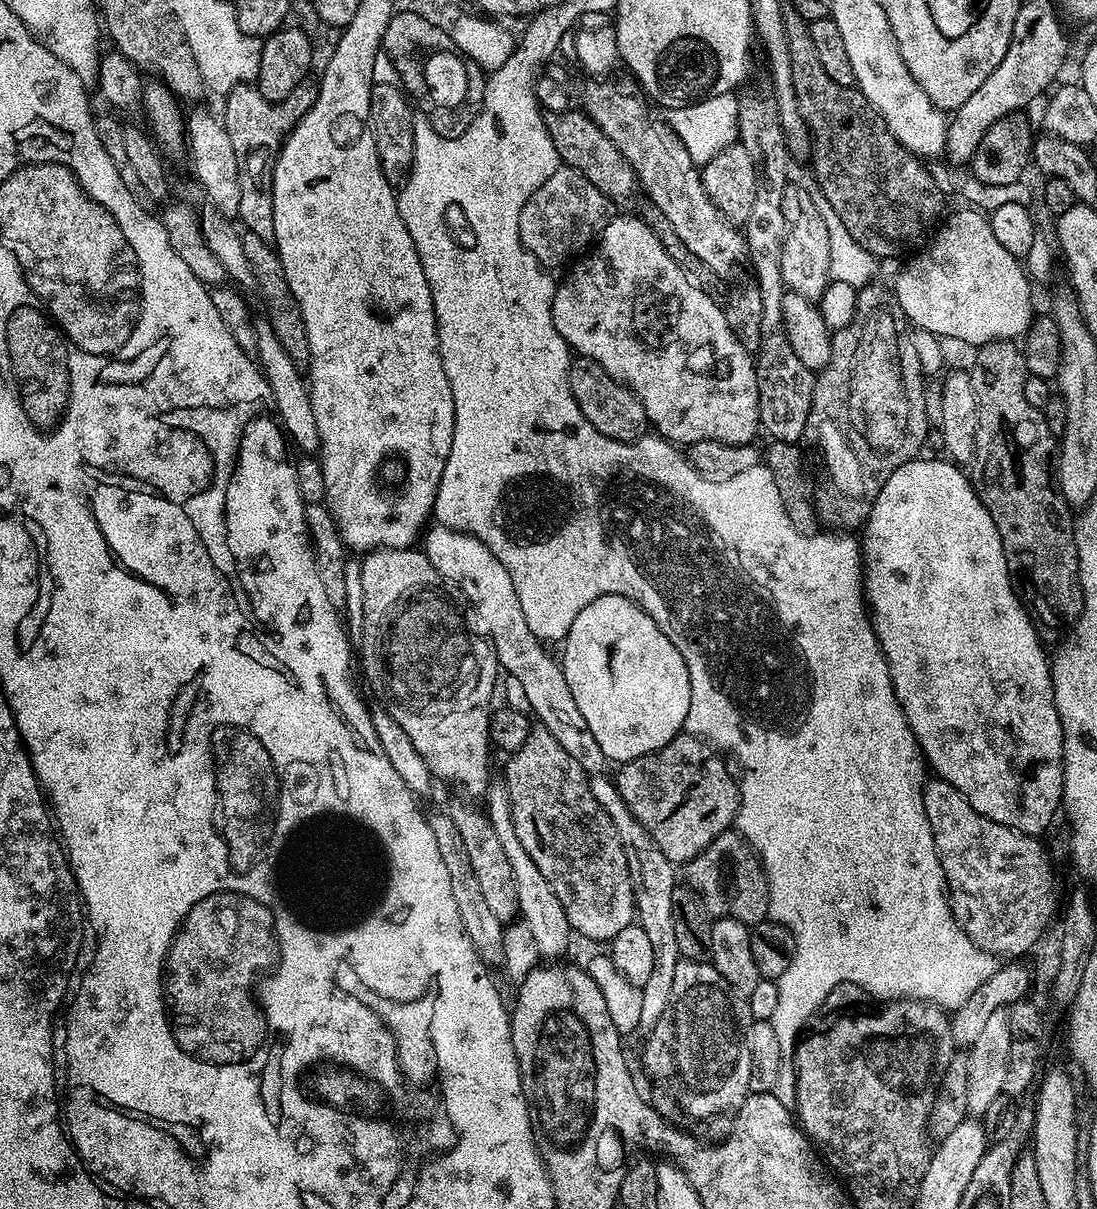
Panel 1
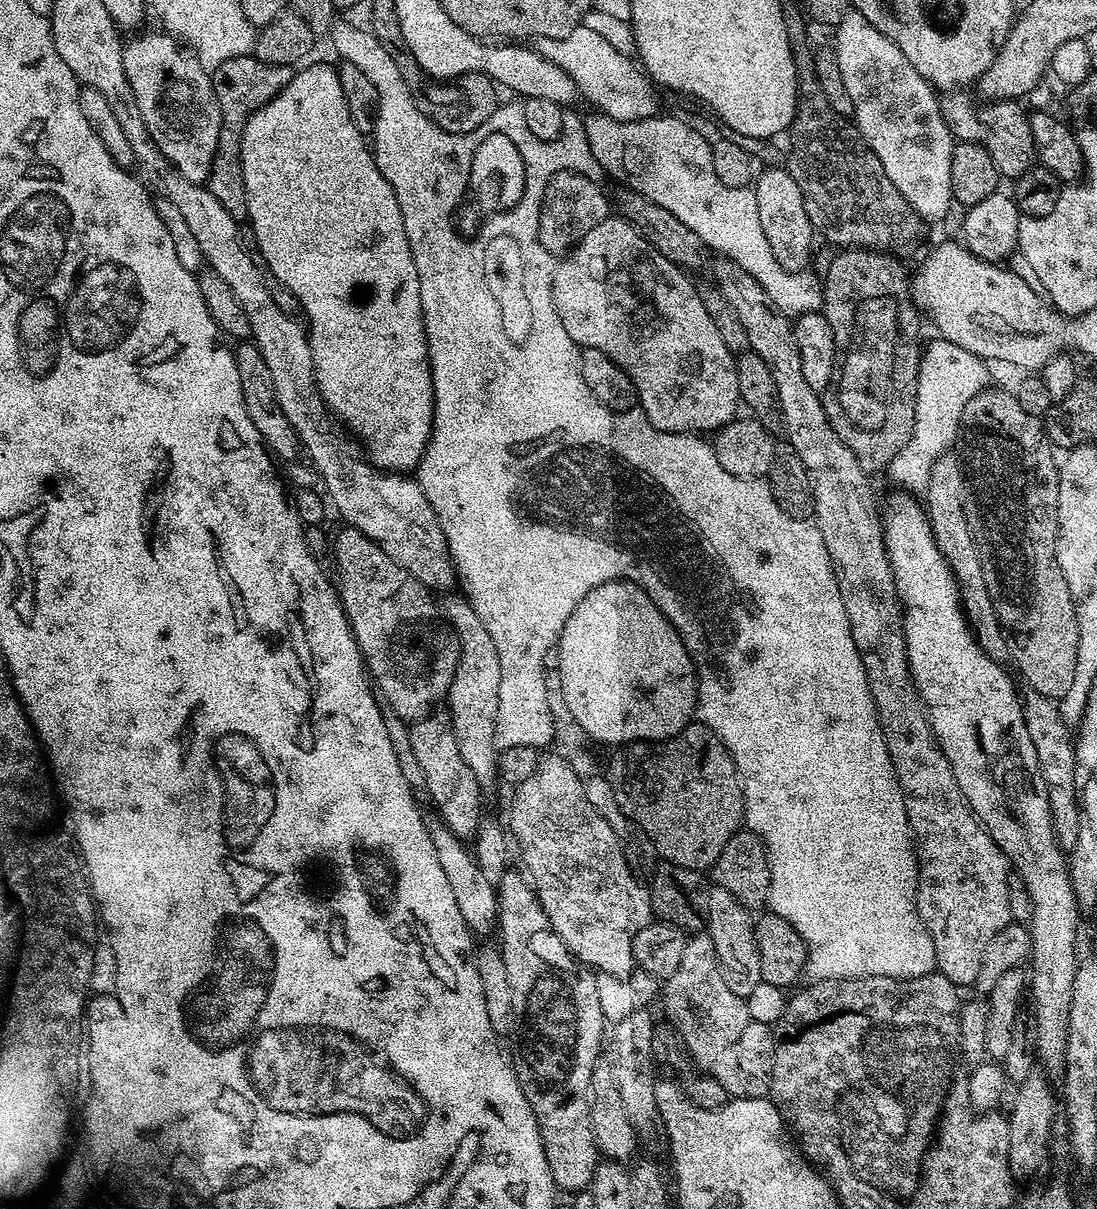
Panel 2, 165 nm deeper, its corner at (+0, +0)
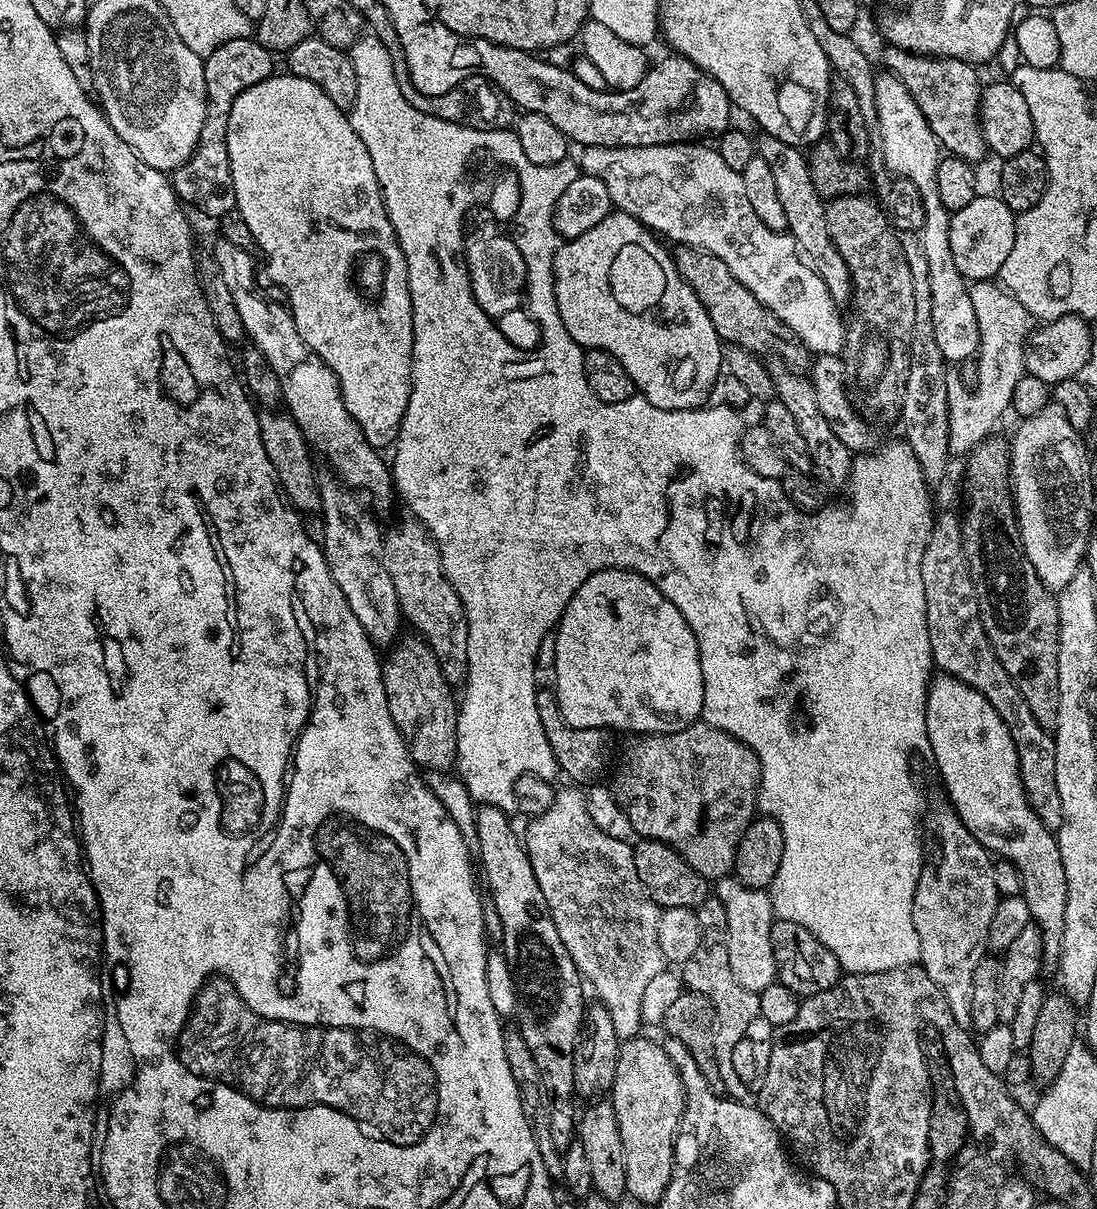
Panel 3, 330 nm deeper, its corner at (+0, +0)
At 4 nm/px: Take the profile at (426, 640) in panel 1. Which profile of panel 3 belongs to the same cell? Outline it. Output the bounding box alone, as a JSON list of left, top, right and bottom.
[318,471,402,645]

